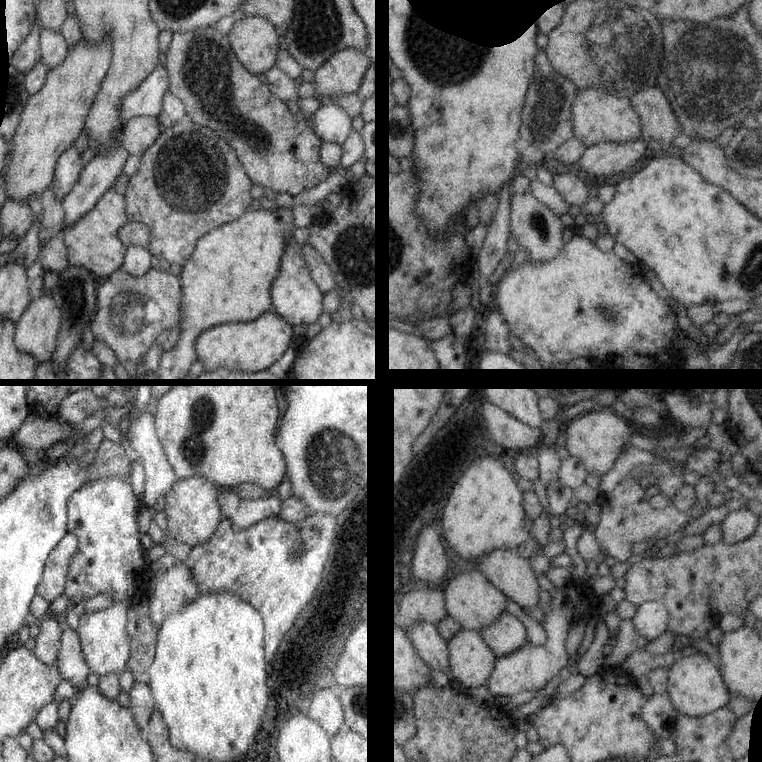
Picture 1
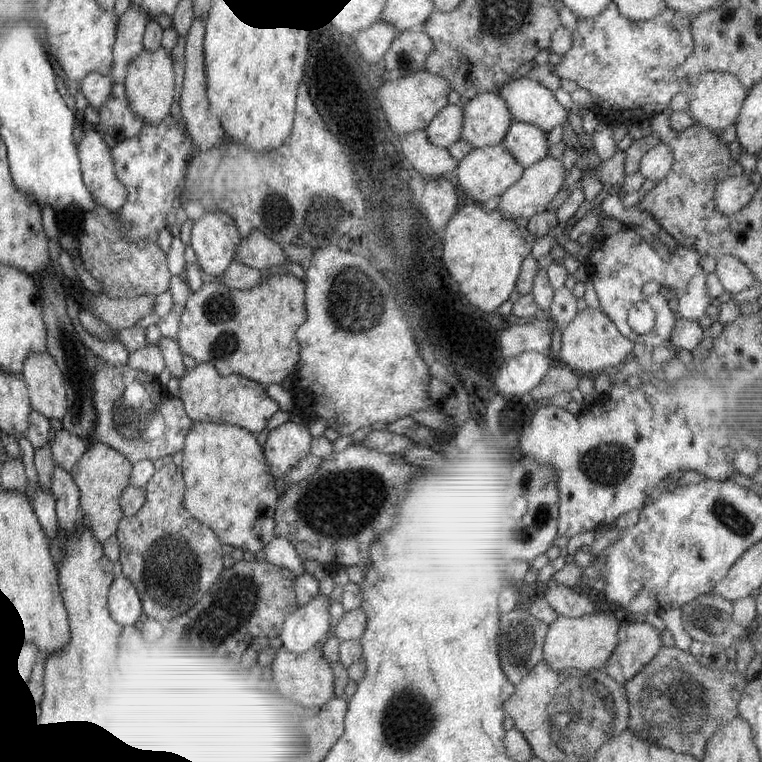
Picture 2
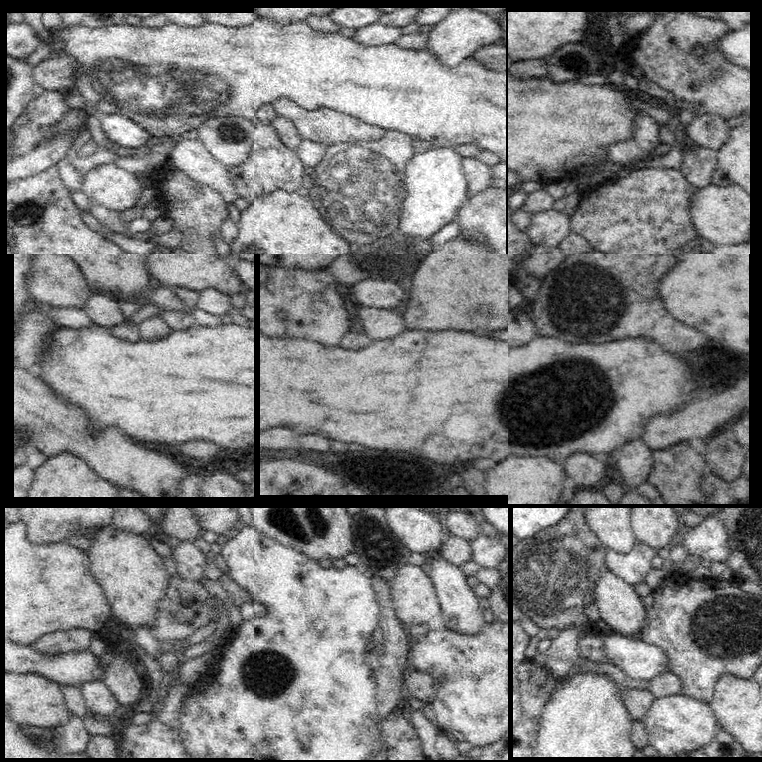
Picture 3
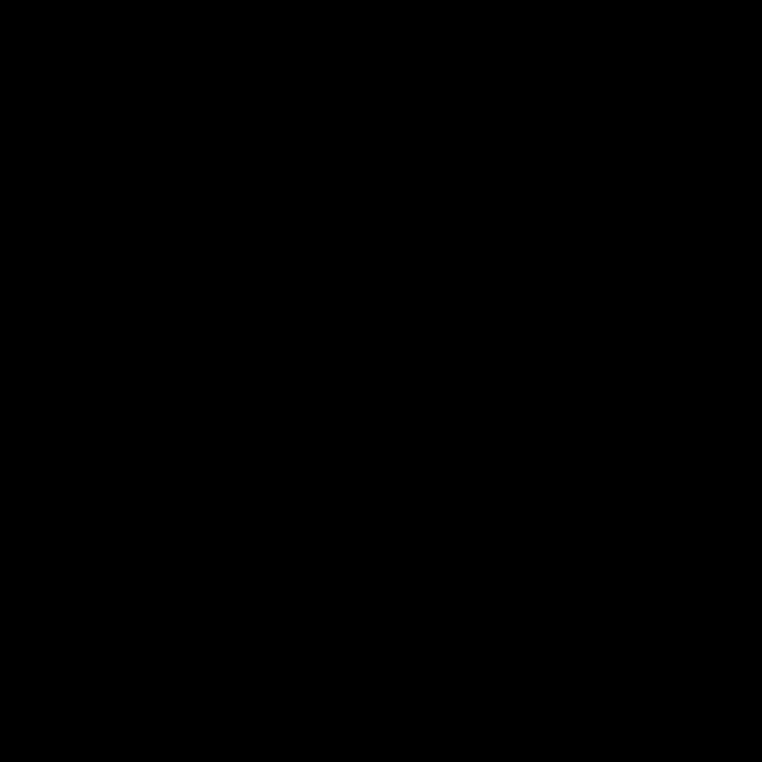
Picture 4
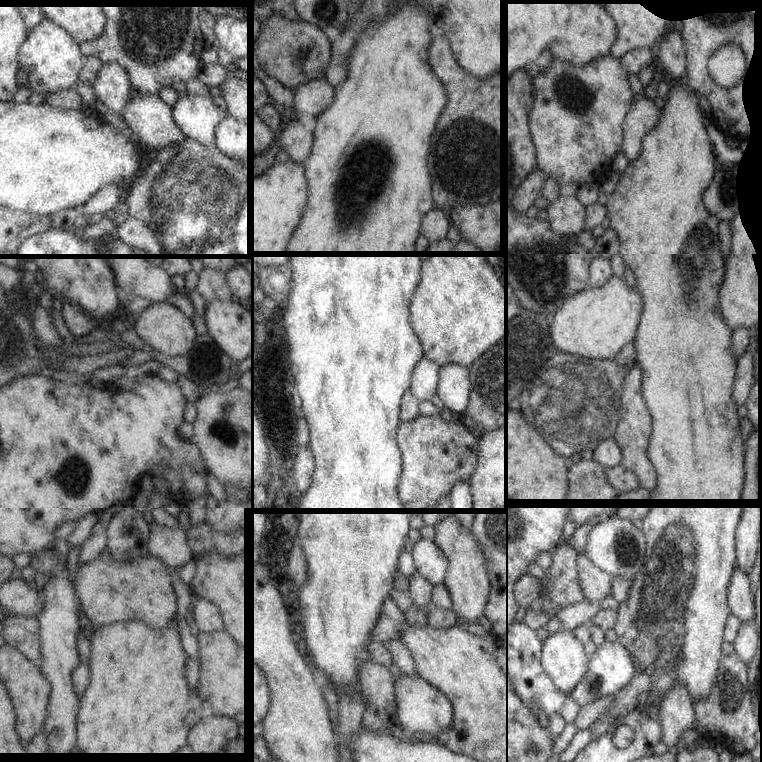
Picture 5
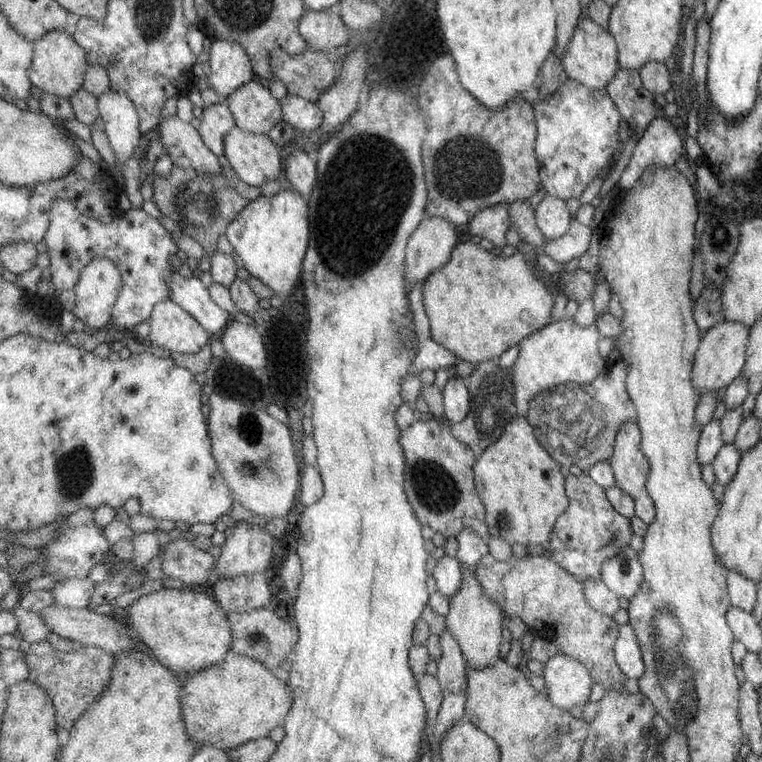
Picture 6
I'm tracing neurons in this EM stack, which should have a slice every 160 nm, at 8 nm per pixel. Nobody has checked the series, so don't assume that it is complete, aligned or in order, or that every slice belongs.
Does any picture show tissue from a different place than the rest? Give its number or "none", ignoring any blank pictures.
none

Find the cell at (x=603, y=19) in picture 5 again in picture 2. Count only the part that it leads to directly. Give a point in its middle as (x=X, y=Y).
(x=150, y=89)

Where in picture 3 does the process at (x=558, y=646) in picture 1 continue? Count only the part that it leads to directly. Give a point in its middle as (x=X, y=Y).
(x=710, y=541)

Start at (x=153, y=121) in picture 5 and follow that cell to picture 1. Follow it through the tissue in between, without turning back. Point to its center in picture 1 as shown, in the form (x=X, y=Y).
(x=506, y=570)

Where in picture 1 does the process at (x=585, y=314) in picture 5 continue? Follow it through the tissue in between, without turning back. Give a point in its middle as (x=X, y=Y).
(x=251, y=346)

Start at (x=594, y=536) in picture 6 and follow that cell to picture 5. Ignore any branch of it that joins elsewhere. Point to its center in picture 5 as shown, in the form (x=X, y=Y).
(x=588, y=492)

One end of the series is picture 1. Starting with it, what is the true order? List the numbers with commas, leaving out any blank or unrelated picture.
1, 2, 6, 3, 5

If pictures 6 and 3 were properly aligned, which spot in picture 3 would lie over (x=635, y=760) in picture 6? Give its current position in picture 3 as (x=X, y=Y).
(x=23, y=116)

